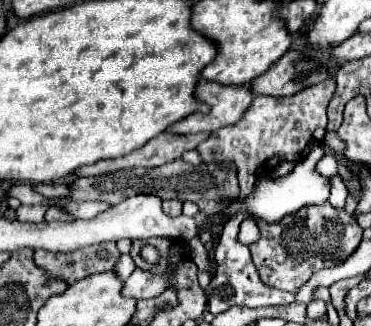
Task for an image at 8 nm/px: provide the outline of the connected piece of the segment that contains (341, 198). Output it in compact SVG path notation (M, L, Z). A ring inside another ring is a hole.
M332 175L332 177L328 177L328 181L332 181L332 193L330 193L330 203L332 203L332 205L336 205L336 207L344 207L348 191L346 191L346 185L344 185L342 177L340 177L340 175Z

